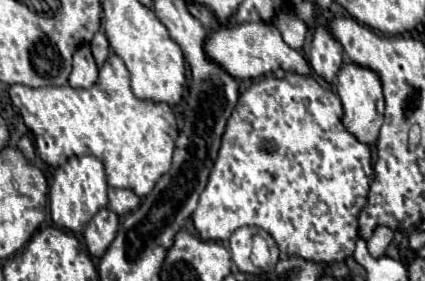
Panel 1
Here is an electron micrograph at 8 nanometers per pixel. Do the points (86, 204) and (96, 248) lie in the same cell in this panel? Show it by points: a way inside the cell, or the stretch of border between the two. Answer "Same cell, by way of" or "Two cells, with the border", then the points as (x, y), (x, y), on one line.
Two cells, with the border (80, 236), (84, 232), (86, 225), (93, 219), (93, 216), (95, 216), (95, 214), (97, 214), (97, 212), (101, 210), (101, 208), (108, 207)

